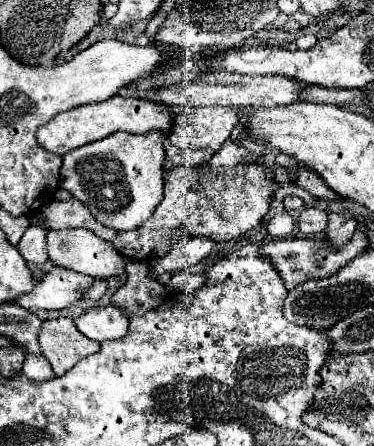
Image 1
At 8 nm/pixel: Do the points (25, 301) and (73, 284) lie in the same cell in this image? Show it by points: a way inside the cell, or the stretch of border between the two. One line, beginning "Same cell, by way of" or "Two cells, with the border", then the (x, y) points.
Same cell, by way of (48, 291)

